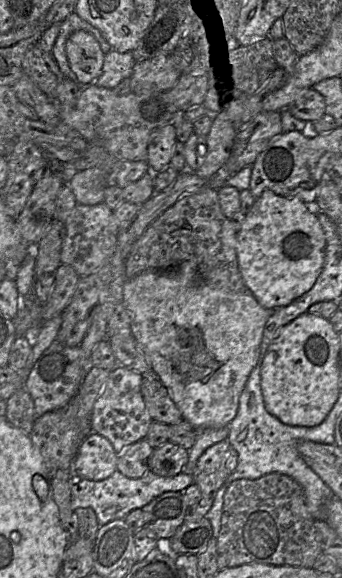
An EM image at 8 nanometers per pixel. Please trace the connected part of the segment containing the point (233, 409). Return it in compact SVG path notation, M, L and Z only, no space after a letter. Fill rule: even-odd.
M183 261L172 269L145 271L131 279L127 279L123 286L123 304L130 317L133 337L147 357L152 371L168 390L170 398L182 415L182 419L189 422L194 428L218 429L228 427L228 424L234 419L237 413L239 398L247 379L257 364L265 324L270 316L270 312L274 310L263 308L250 292L235 293L209 287L197 275L195 263L188 261Z

